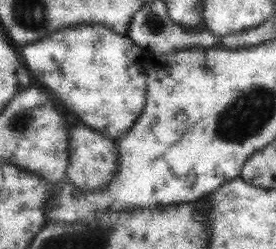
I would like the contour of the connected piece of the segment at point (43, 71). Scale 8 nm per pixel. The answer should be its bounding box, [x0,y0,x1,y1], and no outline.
[20,23,155,140]

